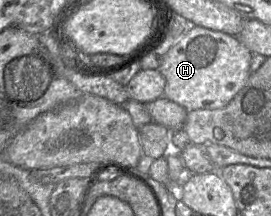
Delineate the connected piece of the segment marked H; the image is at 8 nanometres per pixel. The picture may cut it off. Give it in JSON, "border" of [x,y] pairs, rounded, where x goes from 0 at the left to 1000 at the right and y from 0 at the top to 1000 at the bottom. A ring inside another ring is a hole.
{"border":[[[720,120],[624,227],[583,315],[613,375],[605,449],[679,495],[690,514],[823,500],[908,394],[930,343],[923,324],[930,259],[926,236],[871,167]]]}

